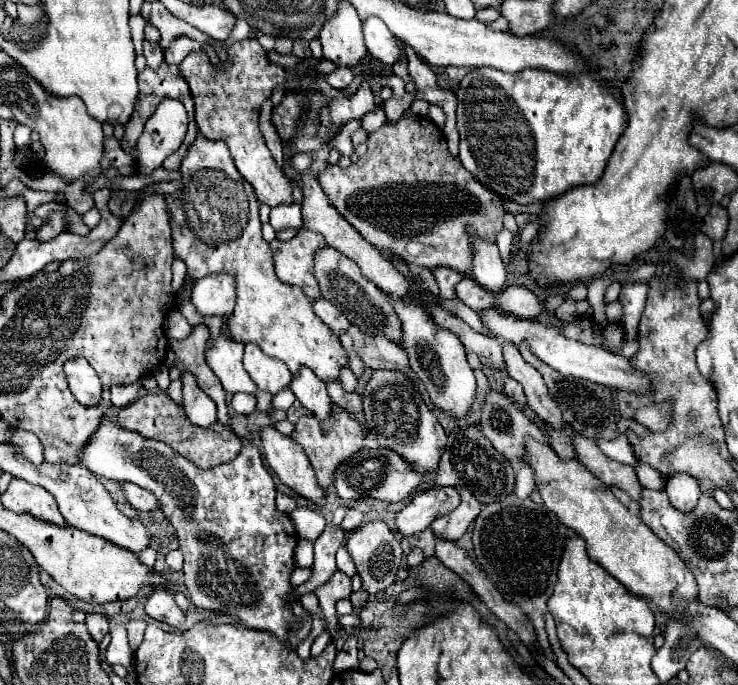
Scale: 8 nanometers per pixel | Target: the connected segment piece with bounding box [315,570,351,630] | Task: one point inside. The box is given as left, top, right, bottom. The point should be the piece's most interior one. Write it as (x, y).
(338, 586)

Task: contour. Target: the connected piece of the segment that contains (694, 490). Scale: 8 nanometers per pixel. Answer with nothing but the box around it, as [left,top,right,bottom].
[665,472,701,512]

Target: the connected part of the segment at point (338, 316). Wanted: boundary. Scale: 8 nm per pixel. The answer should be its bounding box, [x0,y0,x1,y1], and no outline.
[313,298,349,332]

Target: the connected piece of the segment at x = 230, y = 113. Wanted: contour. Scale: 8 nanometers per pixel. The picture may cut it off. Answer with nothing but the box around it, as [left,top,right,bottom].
[179,38,291,206]

